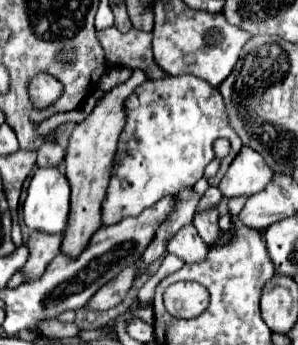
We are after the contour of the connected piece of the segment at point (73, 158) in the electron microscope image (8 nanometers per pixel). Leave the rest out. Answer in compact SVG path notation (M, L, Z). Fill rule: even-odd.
M134 70L132 78L128 82L124 82L122 86L116 86L114 90L104 94L104 98L90 112L90 116L86 116L86 120L80 122L70 136L70 144L68 144L66 158L64 158L64 172L66 172L68 184L72 188L72 198L70 198L72 208L70 208L68 228L64 232L60 252L72 260L82 254L82 250L90 242L92 234L100 228L100 208L102 208L100 204L106 194L110 164L116 154L116 142L124 128L122 102L144 80L146 80L146 74L142 74L142 70Z

